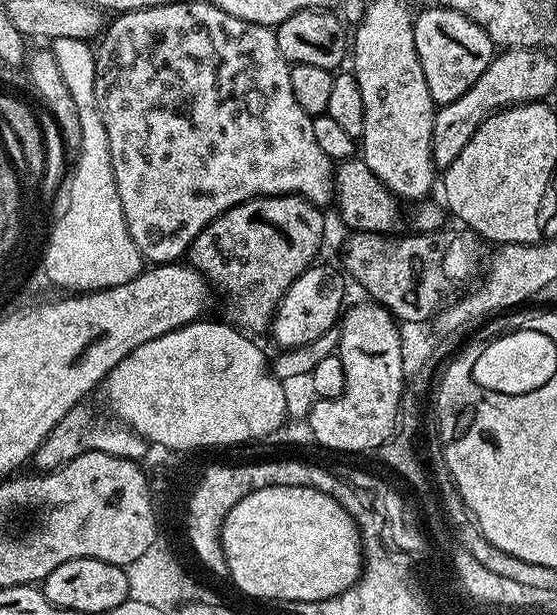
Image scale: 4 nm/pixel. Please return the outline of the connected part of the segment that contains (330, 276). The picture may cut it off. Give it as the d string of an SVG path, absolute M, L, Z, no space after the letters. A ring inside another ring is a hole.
M312 265L284 293L274 312L274 322L270 324L269 334L279 344L279 348L303 347L308 341L316 341L316 337L324 337L324 333L335 330L344 311L346 299L346 283L348 279L337 266L318 267Z

